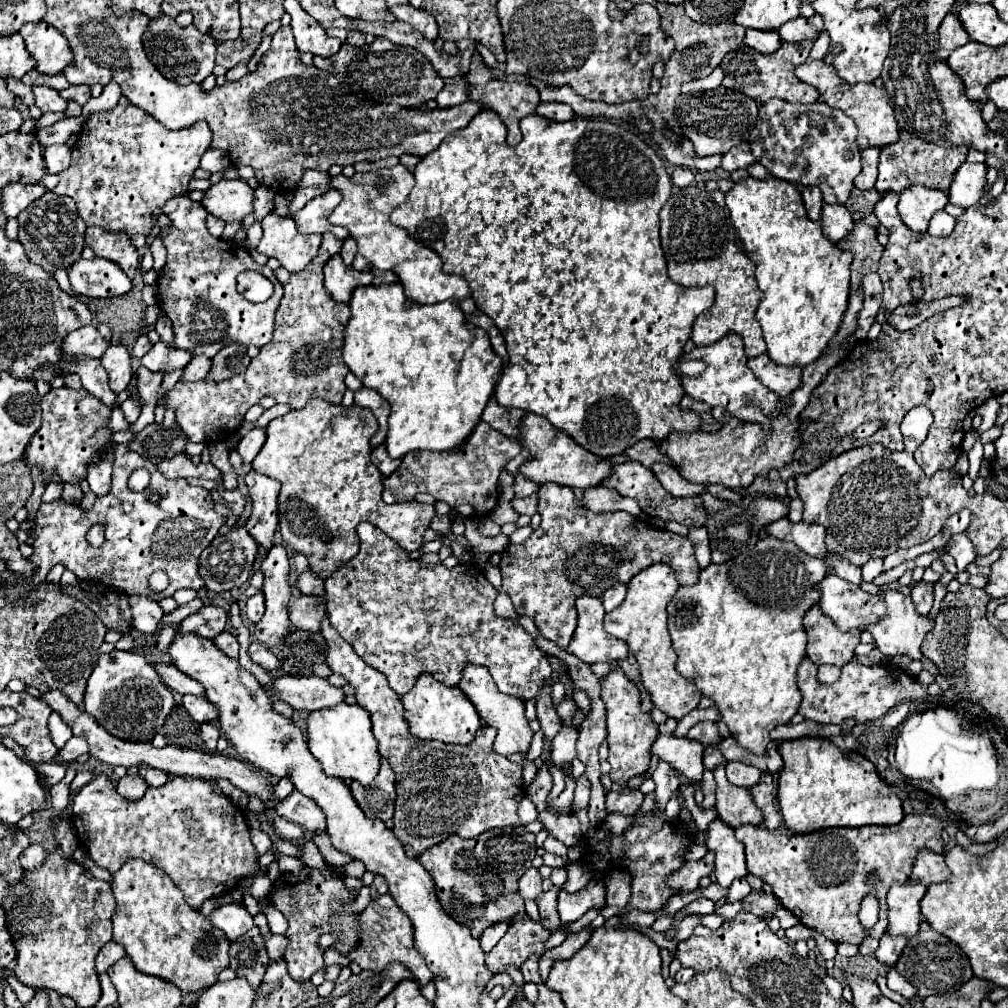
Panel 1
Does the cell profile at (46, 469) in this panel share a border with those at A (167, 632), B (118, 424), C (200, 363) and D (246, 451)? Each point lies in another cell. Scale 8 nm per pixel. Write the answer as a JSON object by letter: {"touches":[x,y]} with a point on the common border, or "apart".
{"A":"apart","B":{"touches":[108,420]},"C":"apart","D":"apart"}

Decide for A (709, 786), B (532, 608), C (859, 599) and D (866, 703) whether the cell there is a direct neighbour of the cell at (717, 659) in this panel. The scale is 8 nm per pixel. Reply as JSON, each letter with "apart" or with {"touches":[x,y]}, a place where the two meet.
{"A":"apart","B":{"touches":[692,584]},"C":{"touches":[817,589]},"D":{"touches":[797,684]}}

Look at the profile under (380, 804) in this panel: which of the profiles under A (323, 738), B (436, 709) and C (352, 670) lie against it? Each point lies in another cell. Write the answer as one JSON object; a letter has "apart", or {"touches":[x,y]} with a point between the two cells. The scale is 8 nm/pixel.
{"A":{"touches":[373,777]},"B":"apart","C":{"touches":[394,782]}}

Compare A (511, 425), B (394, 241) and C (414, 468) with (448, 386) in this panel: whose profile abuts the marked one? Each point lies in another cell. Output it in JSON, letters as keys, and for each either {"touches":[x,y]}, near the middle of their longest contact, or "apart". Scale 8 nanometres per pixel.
{"A":{"touches":[485,407]},"B":{"touches":[422,302]},"C":{"touches":[445,451]}}

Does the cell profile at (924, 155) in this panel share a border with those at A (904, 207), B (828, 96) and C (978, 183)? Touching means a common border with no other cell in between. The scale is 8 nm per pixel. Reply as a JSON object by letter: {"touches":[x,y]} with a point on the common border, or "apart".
{"A":{"touches":[925,185]},"B":{"touches":[893,142]},"C":{"touches":[953,177]}}

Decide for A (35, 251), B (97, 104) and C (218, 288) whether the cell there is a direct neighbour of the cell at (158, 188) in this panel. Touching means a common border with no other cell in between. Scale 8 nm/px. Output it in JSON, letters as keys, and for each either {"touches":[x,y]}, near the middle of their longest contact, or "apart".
{"A":{"touches":[74,205]},"B":{"touches":[105,109]},"C":{"touches":[172,198]}}

